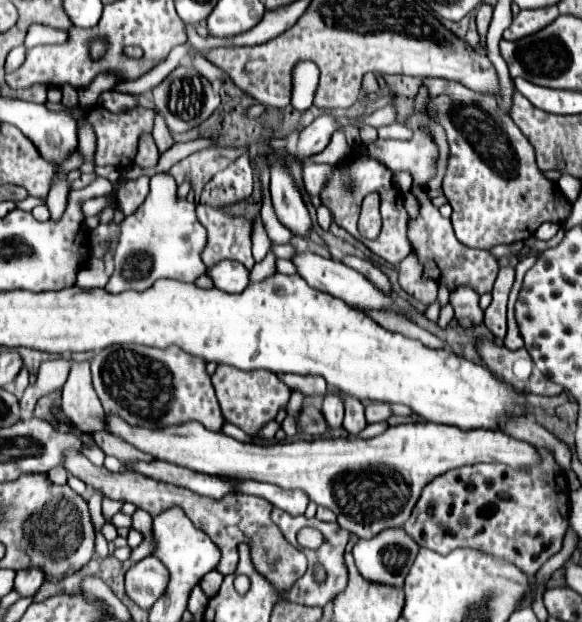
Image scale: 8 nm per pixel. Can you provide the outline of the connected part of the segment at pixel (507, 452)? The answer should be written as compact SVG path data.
M106 416L104 418L106 430L124 438L132 446L136 446L142 452L152 454L158 460L174 462L178 466L186 466L190 470L198 470L202 474L222 474L230 478L242 478L242 480L258 480L258 482L270 482L284 490L302 490L312 502L318 506L324 506L332 510L338 518L338 524L356 534L358 538L374 538L378 532L388 528L402 528L406 524L406 518L410 518L412 508L416 506L422 488L434 480L436 476L460 468L464 464L478 464L478 462L502 462L512 468L532 466L536 464L538 452L534 446L526 442L518 442L498 430L458 430L458 426L446 426L436 422L408 422L390 426L384 434L374 438L316 438L316 440L298 440L298 442L276 442L276 444L244 444L238 442L224 432L212 432L206 430L200 422L186 422L180 426L168 426L168 428L144 428L144 426L130 426L118 416Z

